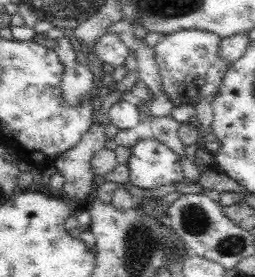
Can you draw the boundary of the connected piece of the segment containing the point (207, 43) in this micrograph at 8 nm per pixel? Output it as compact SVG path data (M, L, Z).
M182 30L164 37L154 46L161 75L161 92L170 98L173 107L207 101L212 106L222 87L231 62L220 56L222 38L204 30Z

